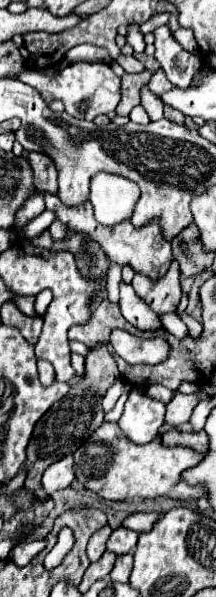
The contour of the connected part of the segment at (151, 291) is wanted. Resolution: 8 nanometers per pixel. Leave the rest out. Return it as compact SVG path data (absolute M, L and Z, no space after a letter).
M172 262L166 276L158 282L150 282L148 278L142 278L142 274L136 274L132 280L132 288L156 314L174 312L182 298L178 264Z

